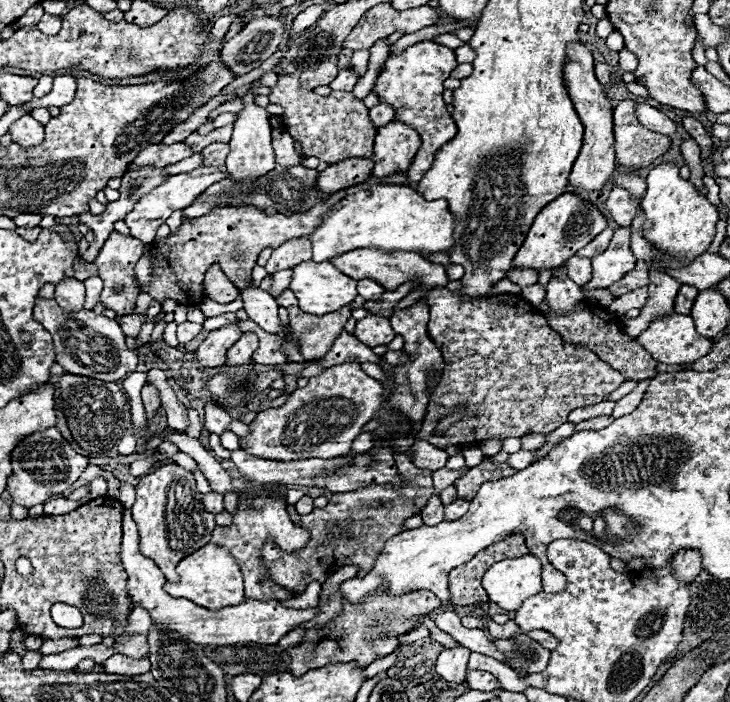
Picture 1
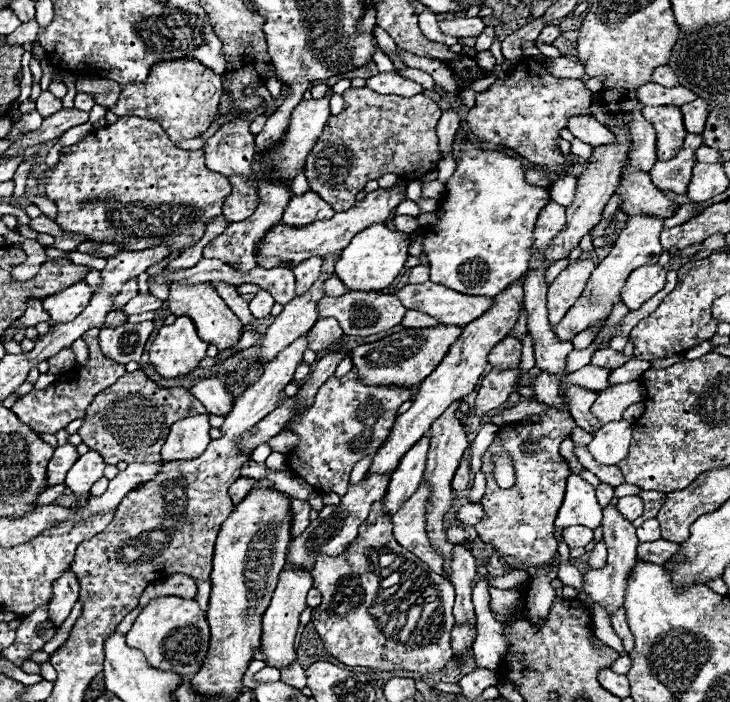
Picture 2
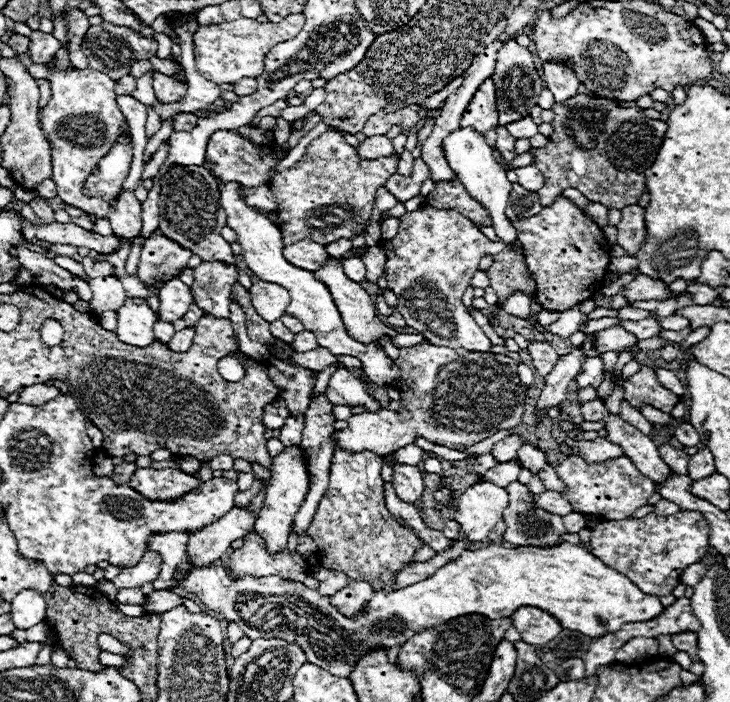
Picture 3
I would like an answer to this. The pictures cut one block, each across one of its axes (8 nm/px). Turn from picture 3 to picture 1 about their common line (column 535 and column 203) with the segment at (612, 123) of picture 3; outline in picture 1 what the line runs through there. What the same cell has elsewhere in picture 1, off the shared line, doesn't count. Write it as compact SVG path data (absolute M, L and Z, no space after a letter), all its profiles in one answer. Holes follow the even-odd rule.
M210 144L202 150L204 156L204 166L218 166L224 168L224 158L226 158L226 144Z

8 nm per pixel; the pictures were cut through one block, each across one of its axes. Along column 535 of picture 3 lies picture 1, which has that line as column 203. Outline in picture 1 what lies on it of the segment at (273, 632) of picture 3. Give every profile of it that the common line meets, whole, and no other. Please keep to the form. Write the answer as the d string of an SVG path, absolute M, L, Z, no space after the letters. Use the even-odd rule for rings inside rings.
M206 544L188 558L184 558L176 566L176 572L180 574L180 582L164 584L164 590L174 598L188 598L208 610L220 610L224 606L234 606L244 600L242 572L226 548L220 548L216 544Z

